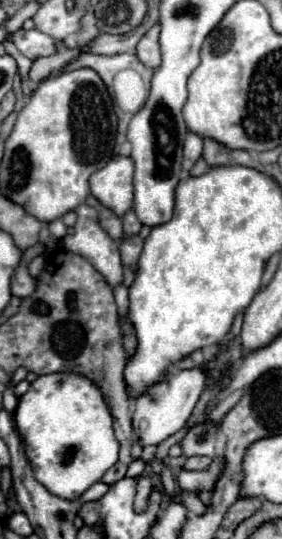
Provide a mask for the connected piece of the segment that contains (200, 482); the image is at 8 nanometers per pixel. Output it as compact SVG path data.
M217 458L213 460L211 468L205 472L189 472L189 470L181 470L177 476L179 488L181 490L189 490L189 492L199 492L199 490L213 490L213 484L219 476L223 468L223 460Z

